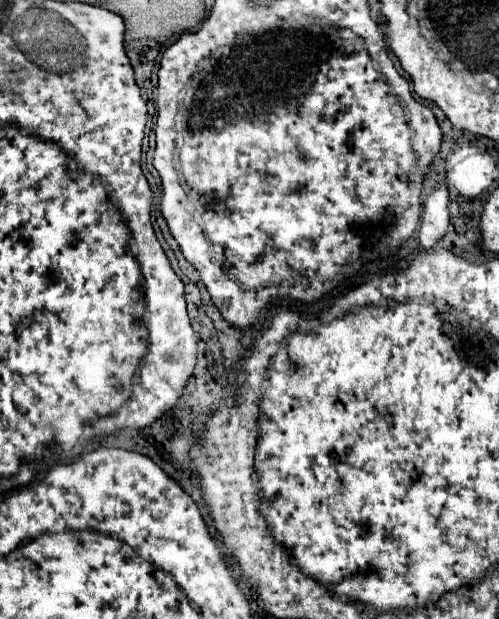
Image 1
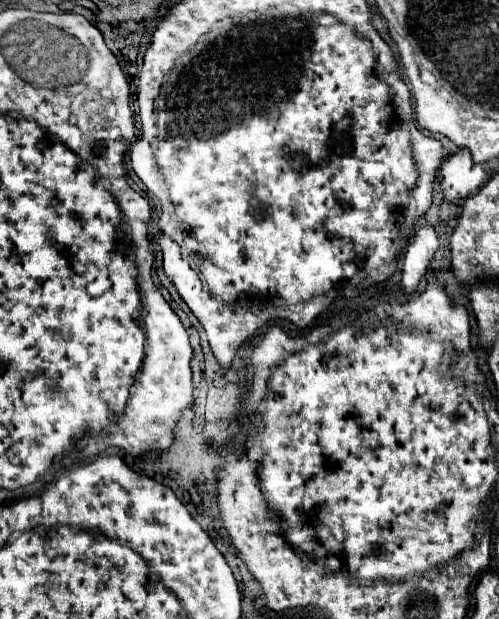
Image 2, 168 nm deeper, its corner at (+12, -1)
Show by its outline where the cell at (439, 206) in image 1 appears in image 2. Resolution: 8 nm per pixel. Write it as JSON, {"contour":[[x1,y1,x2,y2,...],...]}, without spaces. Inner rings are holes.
{"contour":[[422,224,416,228,414,236,408,240,404,270,402,270,402,286,404,292,414,292,420,278,430,270,432,256,438,248,438,236,432,226]]}

